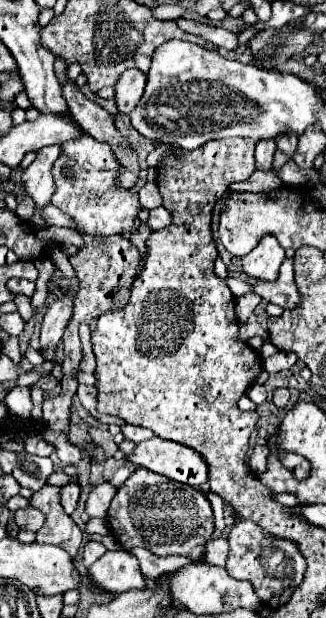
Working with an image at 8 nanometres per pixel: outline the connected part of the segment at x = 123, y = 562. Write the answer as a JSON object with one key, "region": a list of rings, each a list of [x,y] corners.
{"region":[[[124,549],[106,551],[94,565],[88,567],[90,579],[110,593],[126,593],[128,589],[146,589],[146,579],[140,573],[138,559]]]}

